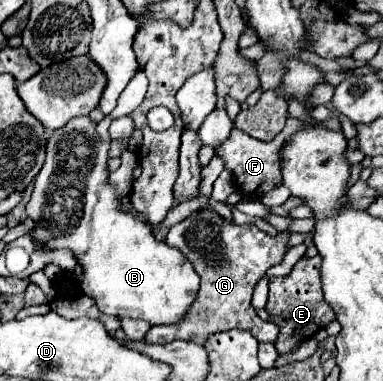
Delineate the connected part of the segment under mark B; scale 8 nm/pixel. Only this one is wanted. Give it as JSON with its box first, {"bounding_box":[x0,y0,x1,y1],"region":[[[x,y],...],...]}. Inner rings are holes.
{"bounding_box":[26,116,200,324],"region":[[[90,116],[72,118],[62,130],[52,132],[46,144],[44,166],[38,172],[36,188],[30,202],[26,204],[26,214],[34,220],[32,240],[38,242],[42,248],[70,250],[74,254],[78,266],[82,266],[82,276],[78,280],[80,290],[90,296],[104,314],[118,318],[140,318],[150,324],[174,324],[182,320],[186,310],[192,306],[200,288],[200,276],[194,272],[192,264],[182,256],[180,250],[170,248],[166,242],[158,242],[154,238],[154,232],[142,218],[122,208],[122,198],[108,180],[108,150],[110,142],[100,140],[96,132],[96,122],[92,122]],[[68,160],[78,160],[78,168],[72,168],[68,180],[64,180],[66,184],[62,184],[60,174],[64,172]],[[54,202],[62,204],[62,212],[56,218],[50,214],[50,206]]]}

